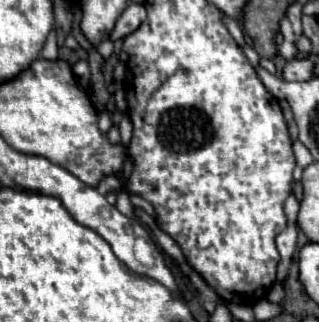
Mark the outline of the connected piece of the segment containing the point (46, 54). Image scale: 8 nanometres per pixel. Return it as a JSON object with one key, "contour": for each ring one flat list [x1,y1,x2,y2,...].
{"contour":[[55,31,49,33,43,49,41,49,41,57,43,59,49,59,49,61,57,61,59,59,59,47,57,47,57,35]]}

